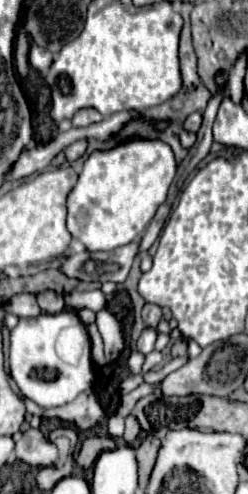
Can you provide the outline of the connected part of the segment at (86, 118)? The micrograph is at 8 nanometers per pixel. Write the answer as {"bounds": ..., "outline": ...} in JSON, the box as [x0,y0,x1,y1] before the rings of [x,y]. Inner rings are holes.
{"bounds":[73,110,103,128],"outline":[[[79,110],[79,114],[75,114],[75,118],[73,118],[73,126],[75,128],[89,126],[89,124],[95,124],[101,120],[103,120],[103,116],[97,110]]]}

